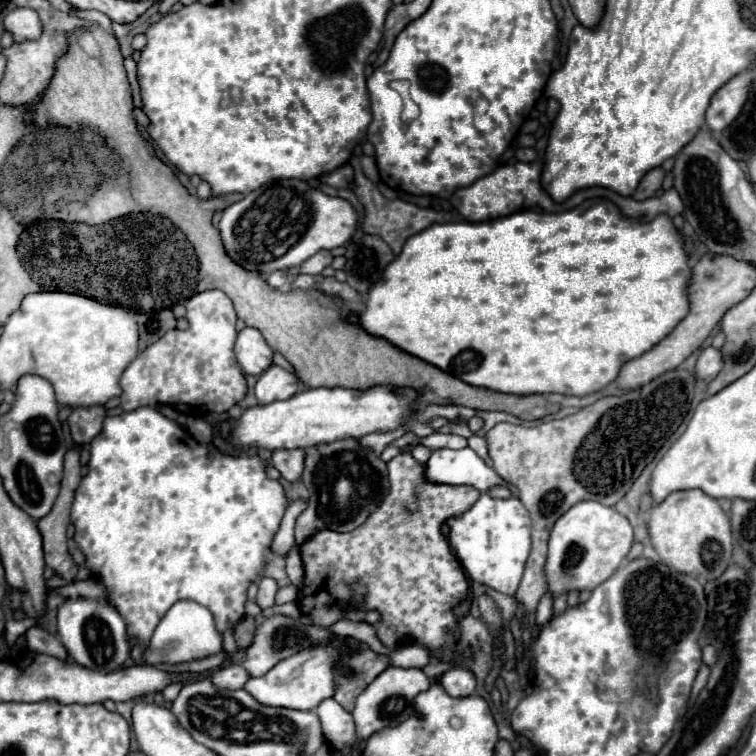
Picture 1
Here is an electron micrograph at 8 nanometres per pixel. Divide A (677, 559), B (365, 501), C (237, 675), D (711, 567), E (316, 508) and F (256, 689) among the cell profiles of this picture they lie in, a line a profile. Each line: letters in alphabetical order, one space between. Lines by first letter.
A D
B E
C
F

